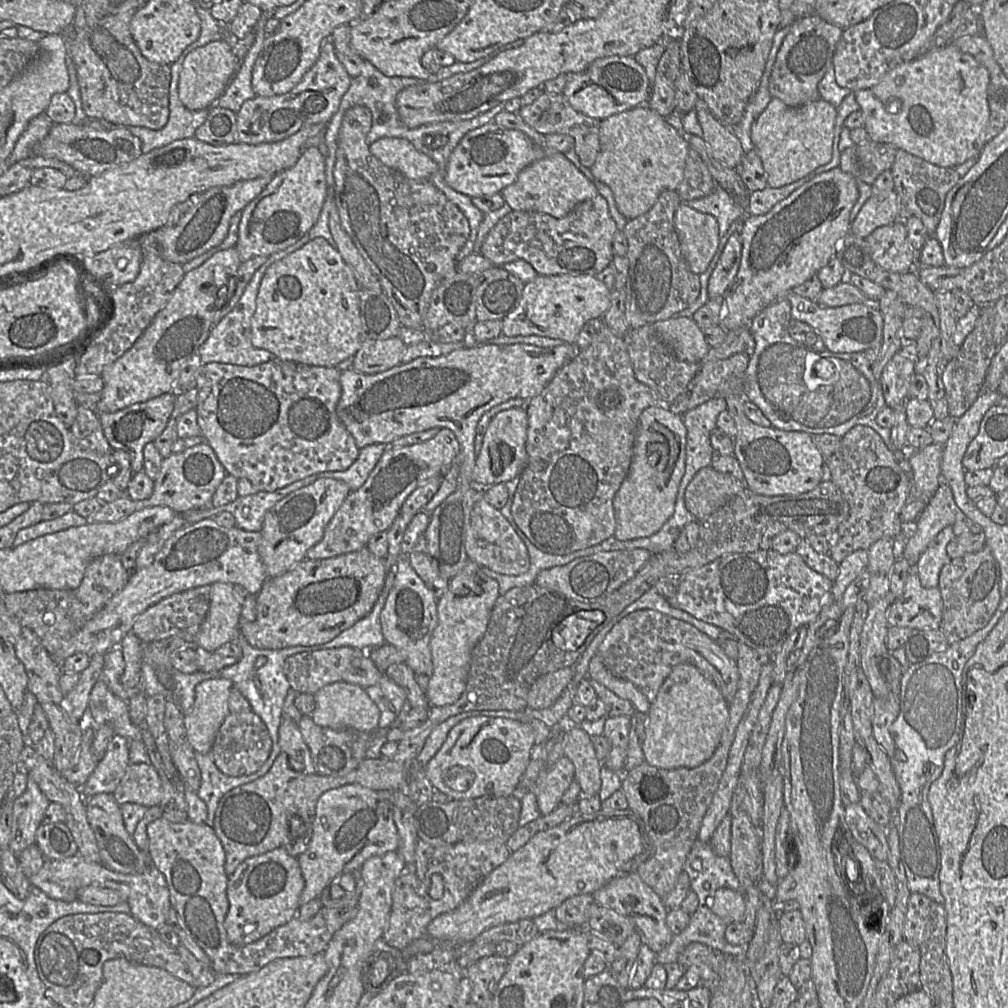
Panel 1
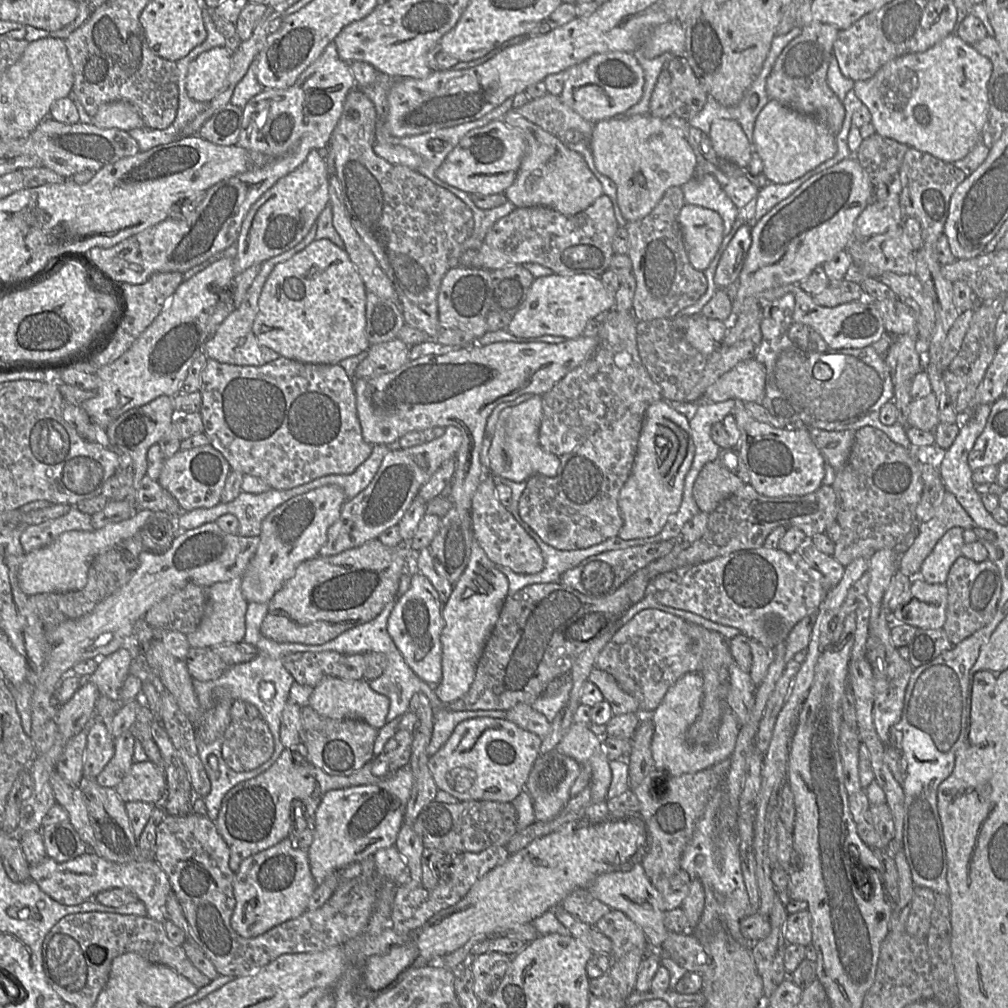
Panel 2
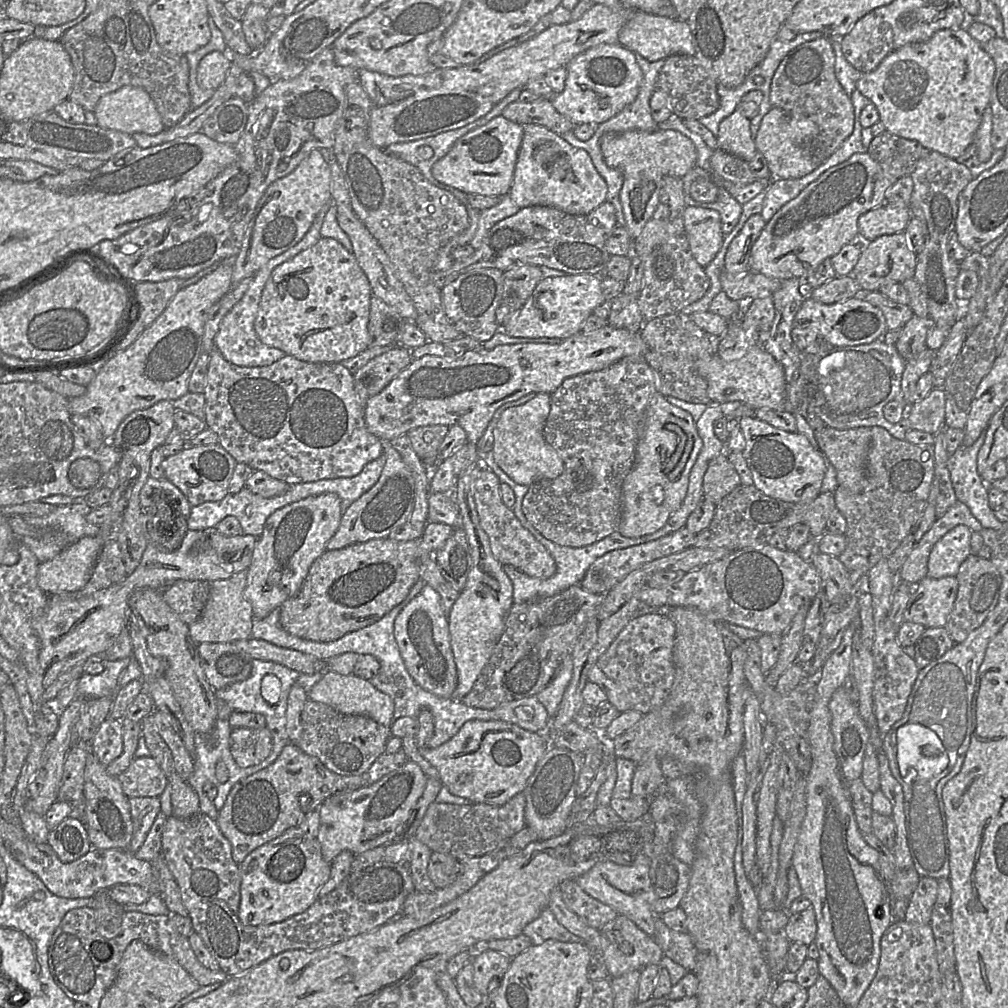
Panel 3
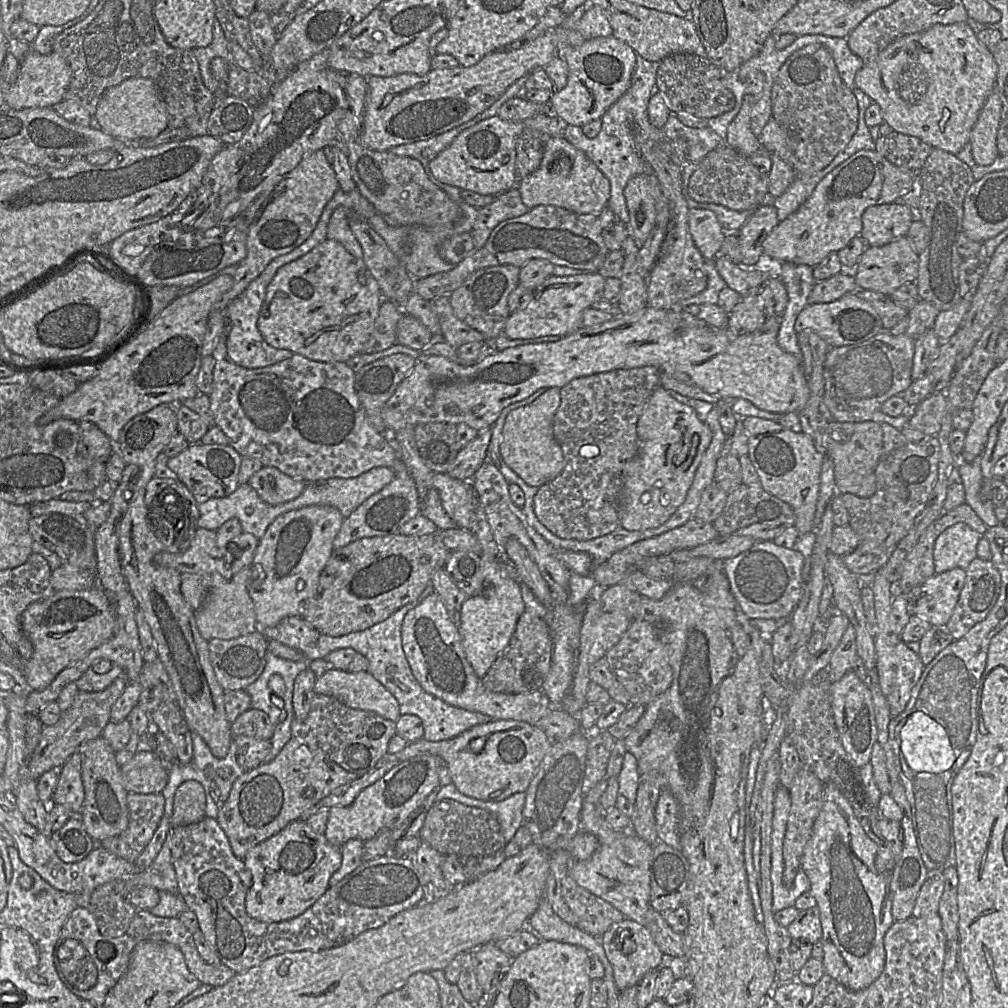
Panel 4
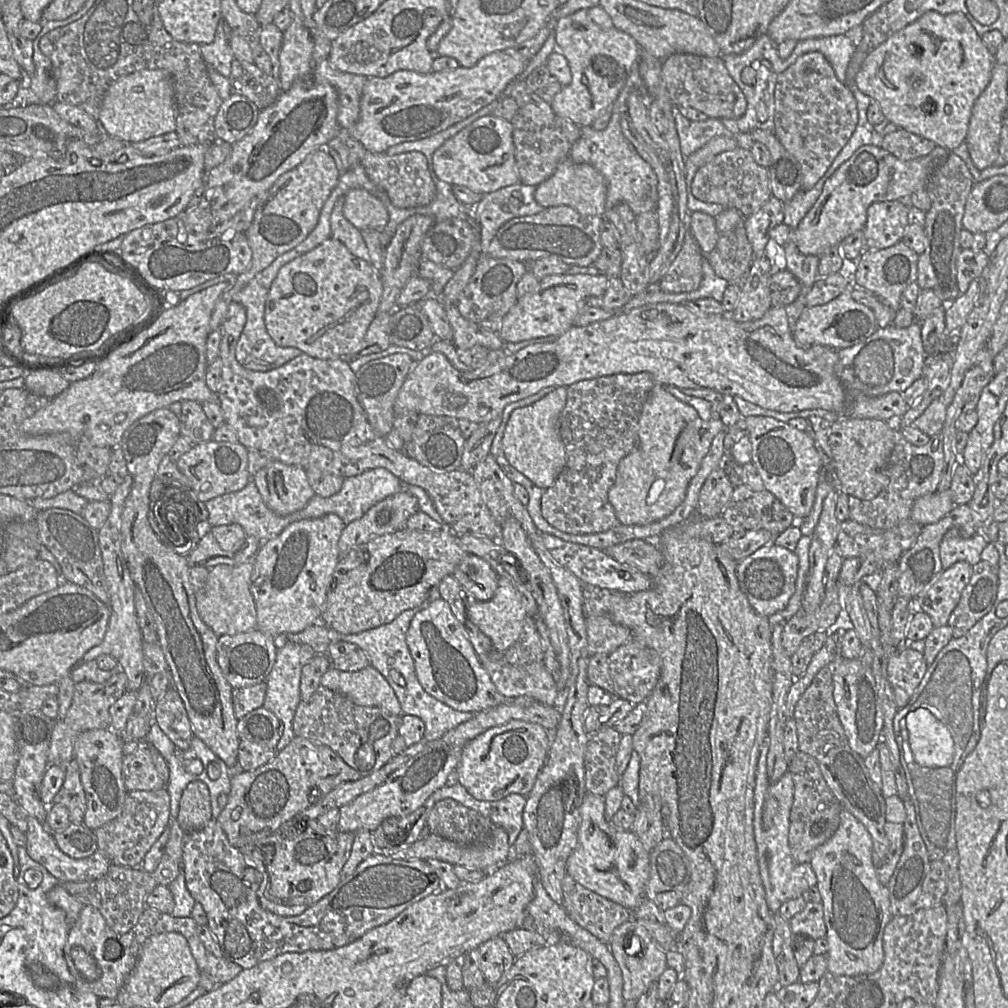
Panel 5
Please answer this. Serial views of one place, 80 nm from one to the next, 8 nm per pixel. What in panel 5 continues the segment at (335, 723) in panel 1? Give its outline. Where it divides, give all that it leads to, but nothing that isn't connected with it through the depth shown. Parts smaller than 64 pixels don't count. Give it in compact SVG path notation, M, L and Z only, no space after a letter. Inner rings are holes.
M371 665L355 672L330 667L321 677L320 685L347 697L356 705L378 707L393 715L402 715L394 691Z

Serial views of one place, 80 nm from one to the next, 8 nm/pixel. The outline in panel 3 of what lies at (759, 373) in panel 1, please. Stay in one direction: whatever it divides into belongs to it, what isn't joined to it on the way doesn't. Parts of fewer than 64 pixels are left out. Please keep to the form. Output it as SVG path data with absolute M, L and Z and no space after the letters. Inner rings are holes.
M805 278L781 281L780 288L773 293L775 318L768 332L760 333L760 345L783 367L786 381L783 410L792 414L800 402L803 385L814 388L812 411L826 426L846 430L857 427L880 426L894 438L905 440L907 421L893 424L883 415L883 407L901 397L901 378L906 361L899 355L895 344L886 344L876 339L869 344L830 348L816 355L803 354L791 338L793 320L803 302L810 297L812 288Z

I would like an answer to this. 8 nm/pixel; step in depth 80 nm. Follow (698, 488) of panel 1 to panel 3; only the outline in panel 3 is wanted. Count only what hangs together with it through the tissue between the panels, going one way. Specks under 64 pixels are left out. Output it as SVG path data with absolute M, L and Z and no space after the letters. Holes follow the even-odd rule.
M724 451L708 464L703 477L703 497L718 504L740 485L740 476Z

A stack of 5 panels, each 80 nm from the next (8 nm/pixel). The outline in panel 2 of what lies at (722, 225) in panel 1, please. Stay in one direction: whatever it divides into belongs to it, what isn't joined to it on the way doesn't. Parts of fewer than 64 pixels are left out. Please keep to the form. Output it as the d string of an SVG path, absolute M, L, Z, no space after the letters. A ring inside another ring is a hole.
M708 173L695 175L681 187L687 204L717 212L723 220L724 237L730 233L740 209L728 197L713 175Z

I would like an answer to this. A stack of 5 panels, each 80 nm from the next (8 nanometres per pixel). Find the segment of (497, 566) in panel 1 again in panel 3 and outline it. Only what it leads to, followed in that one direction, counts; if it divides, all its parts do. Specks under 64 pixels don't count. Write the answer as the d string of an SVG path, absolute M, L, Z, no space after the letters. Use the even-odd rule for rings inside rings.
M486 467L482 469L475 482L474 500L479 522L489 537L493 556L502 564L510 565L524 574L549 578L556 572L556 563L548 550L525 529L512 508L508 508L501 499L499 478Z

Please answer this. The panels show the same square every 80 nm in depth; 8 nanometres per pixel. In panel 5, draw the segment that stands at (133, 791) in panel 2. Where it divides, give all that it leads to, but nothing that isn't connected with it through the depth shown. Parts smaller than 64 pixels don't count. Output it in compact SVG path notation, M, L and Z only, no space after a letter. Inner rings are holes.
M139 742L137 749L124 756L122 778L127 791L153 791L165 787L155 768L149 744Z

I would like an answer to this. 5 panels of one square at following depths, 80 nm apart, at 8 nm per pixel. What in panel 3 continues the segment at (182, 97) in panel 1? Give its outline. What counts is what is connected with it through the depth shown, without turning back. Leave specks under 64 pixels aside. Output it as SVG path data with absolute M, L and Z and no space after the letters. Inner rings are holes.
M213 51L197 67L197 83L203 89L217 90L225 81L232 65L232 54Z

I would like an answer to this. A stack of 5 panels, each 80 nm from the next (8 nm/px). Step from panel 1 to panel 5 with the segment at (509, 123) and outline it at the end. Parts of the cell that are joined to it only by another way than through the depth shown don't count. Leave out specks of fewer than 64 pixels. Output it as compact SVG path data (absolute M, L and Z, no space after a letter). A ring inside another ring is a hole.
M568 157L559 163L554 174L536 186L535 200L544 208L569 206L580 214L604 217L606 213L607 183L604 176L593 166L577 164Z

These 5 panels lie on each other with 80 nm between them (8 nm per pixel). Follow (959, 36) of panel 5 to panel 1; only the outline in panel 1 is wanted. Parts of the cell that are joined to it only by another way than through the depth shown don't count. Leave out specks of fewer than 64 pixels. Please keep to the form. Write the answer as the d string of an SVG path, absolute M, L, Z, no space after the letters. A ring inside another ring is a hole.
M950 42L915 60L898 65L873 87L853 93L864 114L863 127L871 141L892 144L940 167L955 167L968 159L978 158L986 144L986 131L990 119L989 83L988 70Z

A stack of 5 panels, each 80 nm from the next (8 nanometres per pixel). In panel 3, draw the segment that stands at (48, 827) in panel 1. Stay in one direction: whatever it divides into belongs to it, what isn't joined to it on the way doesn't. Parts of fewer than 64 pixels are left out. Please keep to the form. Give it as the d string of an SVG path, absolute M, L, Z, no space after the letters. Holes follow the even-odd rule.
M71 815L50 830L47 842L63 863L70 863L92 849L88 832L78 815Z

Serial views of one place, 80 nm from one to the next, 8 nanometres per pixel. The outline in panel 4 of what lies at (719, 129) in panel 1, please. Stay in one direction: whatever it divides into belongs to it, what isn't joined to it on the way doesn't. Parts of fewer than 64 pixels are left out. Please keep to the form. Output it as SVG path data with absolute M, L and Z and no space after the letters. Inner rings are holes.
M742 103L741 109L727 128L725 144L747 157L753 155L761 146L759 139L750 127L752 106Z

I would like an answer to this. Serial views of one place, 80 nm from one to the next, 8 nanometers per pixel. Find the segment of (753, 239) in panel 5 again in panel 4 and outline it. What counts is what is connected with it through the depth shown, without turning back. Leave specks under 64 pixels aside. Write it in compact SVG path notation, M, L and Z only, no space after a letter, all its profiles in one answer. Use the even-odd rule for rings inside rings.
M773 204L758 207L738 233L742 255L739 267L756 267L763 255L763 242L778 225L777 209Z

